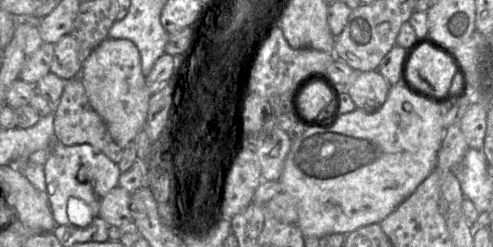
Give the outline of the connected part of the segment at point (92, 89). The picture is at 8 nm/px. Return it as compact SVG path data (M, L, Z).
M106 38L82 64L80 79L90 105L104 121L114 142L124 149L144 127L153 95L146 85L137 47L128 39Z

